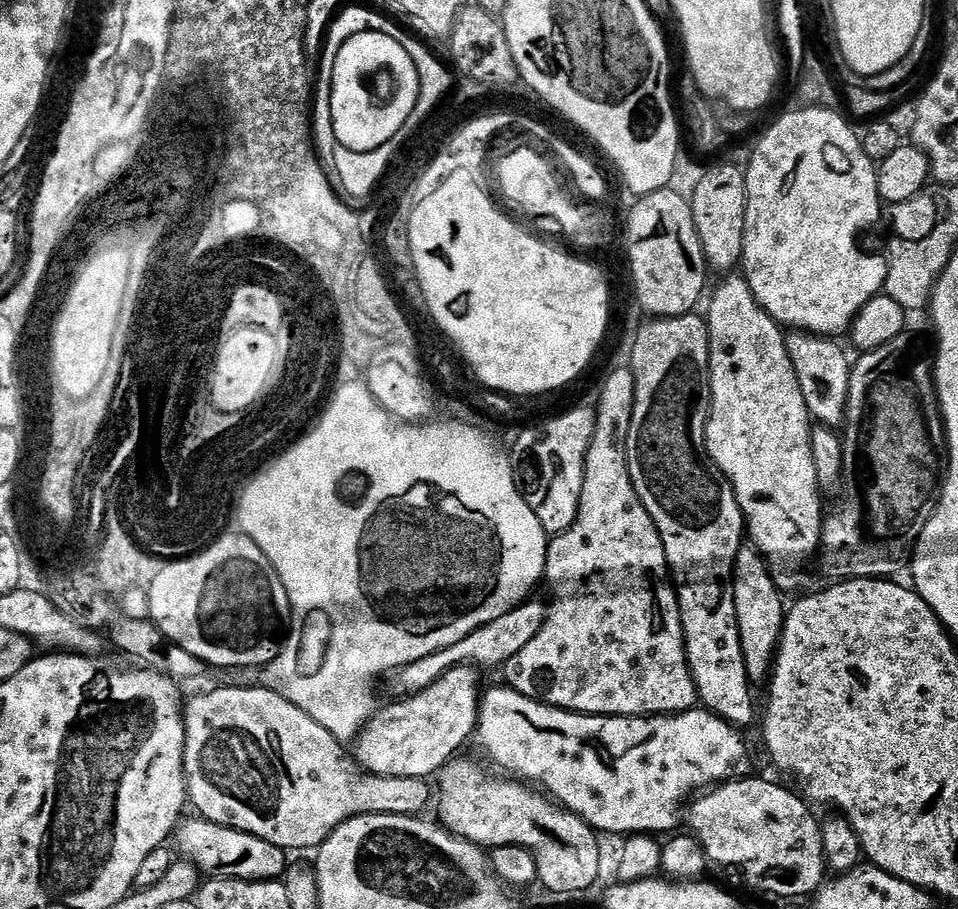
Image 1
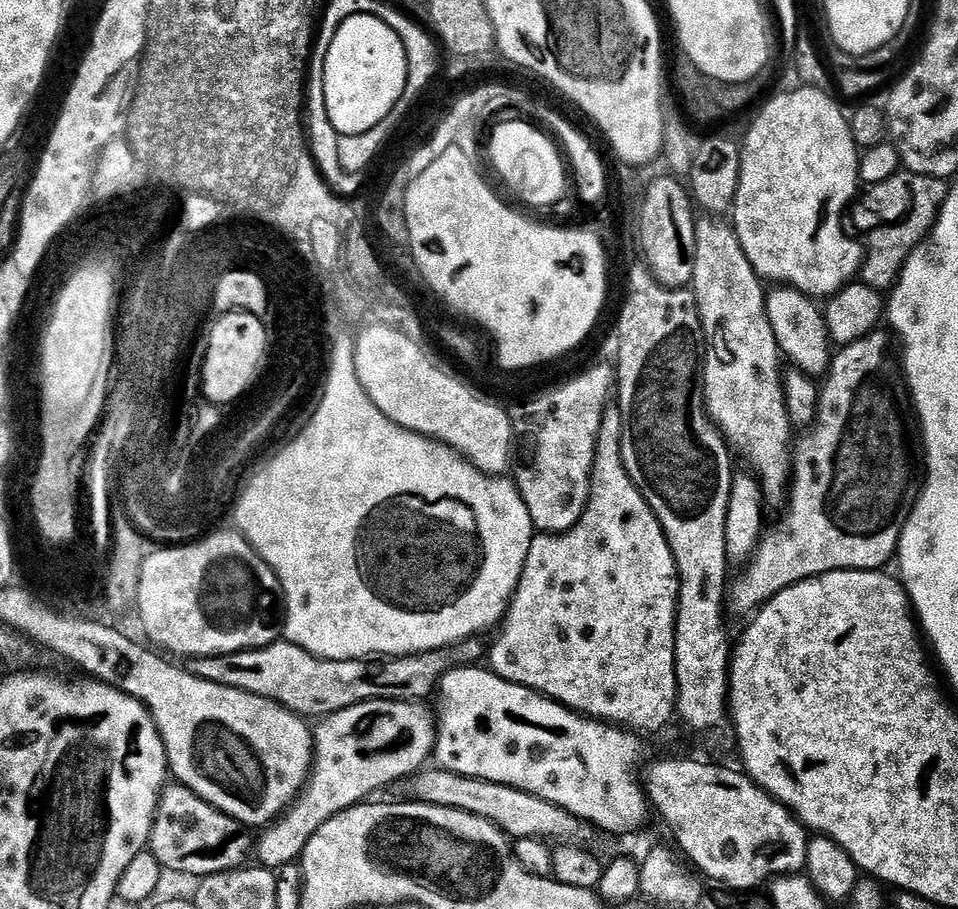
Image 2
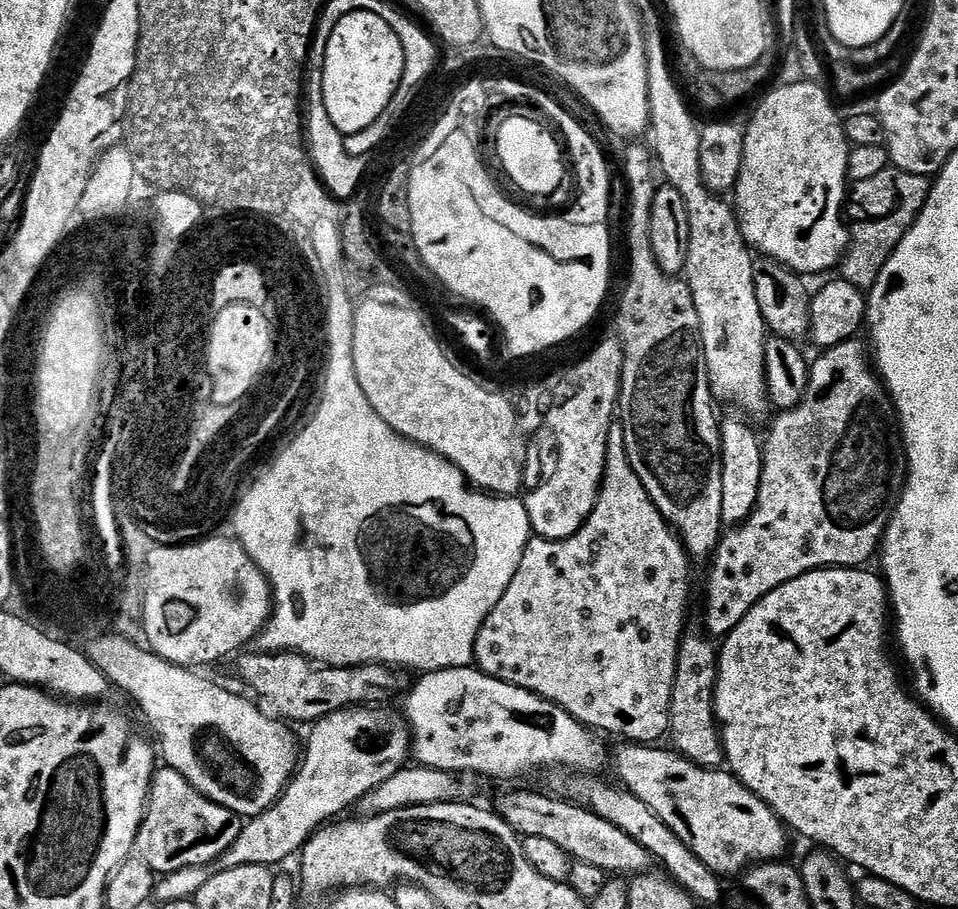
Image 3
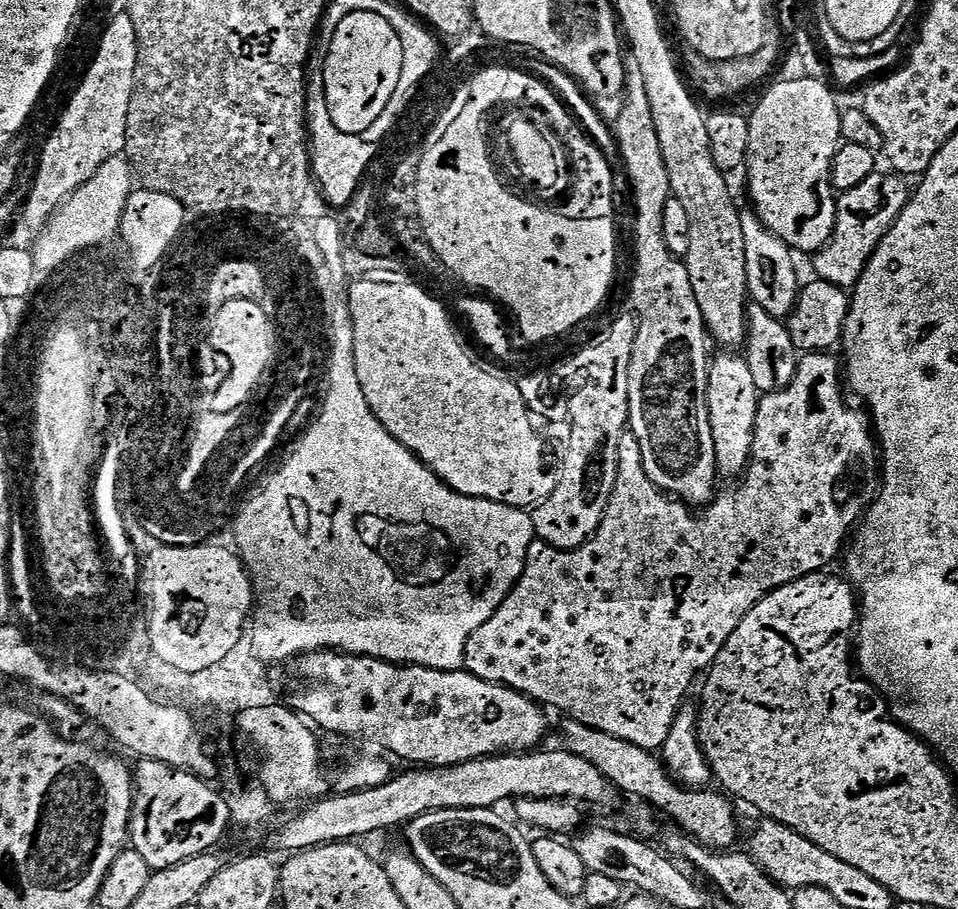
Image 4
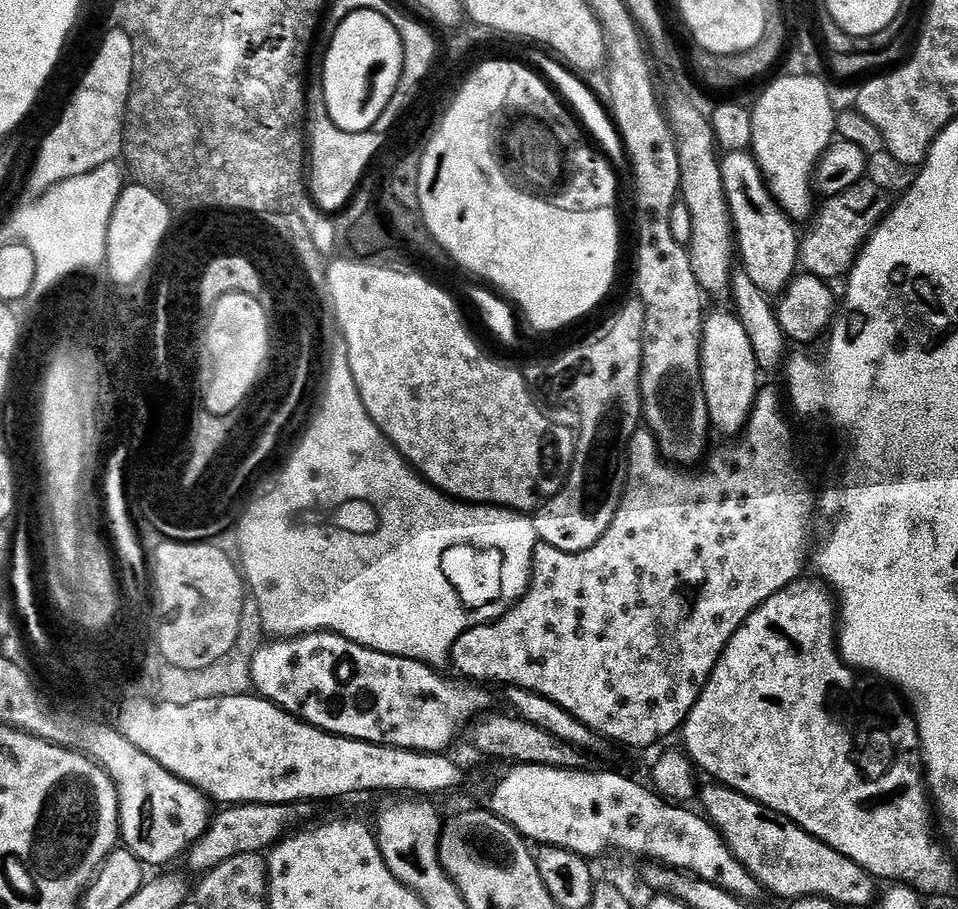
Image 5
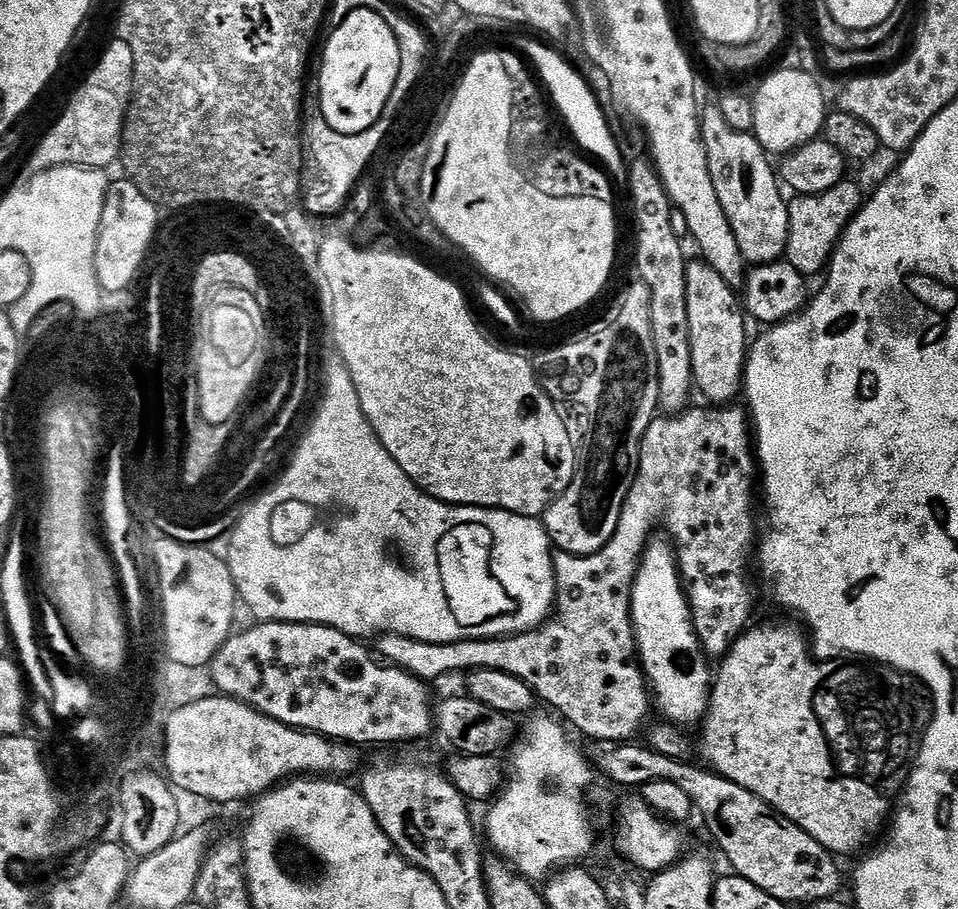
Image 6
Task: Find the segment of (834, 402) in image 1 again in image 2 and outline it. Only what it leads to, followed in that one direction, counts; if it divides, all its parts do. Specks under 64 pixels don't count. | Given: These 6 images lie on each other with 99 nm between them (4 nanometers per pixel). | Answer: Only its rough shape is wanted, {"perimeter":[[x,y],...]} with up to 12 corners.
{"perimeter":[[787,286],[764,305],[783,359],[811,378],[834,355],[821,305]]}

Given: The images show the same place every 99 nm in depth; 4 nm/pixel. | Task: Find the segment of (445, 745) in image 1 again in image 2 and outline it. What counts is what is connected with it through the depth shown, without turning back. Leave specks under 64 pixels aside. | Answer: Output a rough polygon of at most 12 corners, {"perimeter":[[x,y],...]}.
{"perimeter":[[371,700],[314,728],[312,775],[254,844],[297,863],[330,818],[429,763],[423,703]]}

